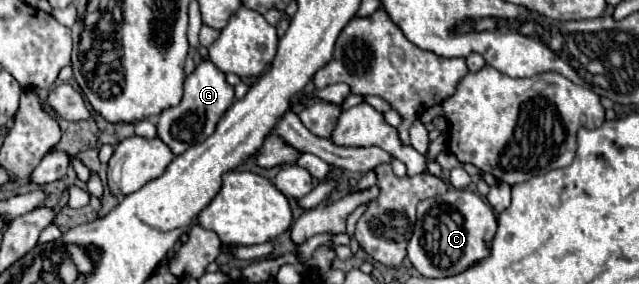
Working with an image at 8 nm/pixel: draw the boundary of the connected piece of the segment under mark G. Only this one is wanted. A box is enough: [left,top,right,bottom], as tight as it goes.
[156,59,234,155]

